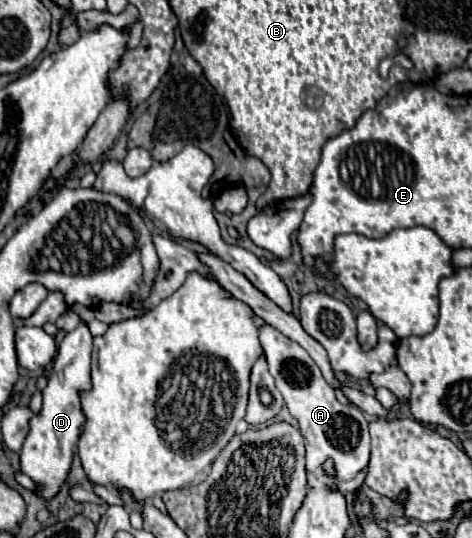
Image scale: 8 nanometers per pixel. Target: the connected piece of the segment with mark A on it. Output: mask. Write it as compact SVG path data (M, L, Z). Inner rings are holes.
M264 323L260 329L260 343L270 367L270 373L276 379L276 387L282 393L290 413L298 419L298 427L306 443L306 469L308 475L322 485L336 485L342 481L352 481L370 459L370 435L368 421L364 413L354 405L342 405L336 399L334 389L326 383L320 369L314 365L312 357L288 337L282 337L278 329L270 323ZM330 459L334 463L334 475L328 475L322 465Z

